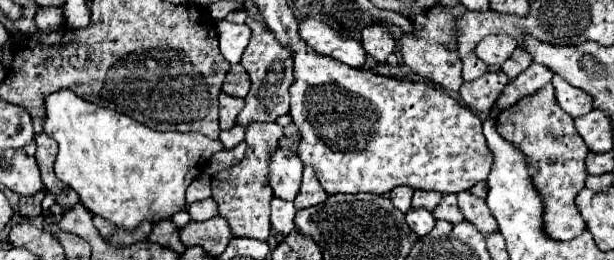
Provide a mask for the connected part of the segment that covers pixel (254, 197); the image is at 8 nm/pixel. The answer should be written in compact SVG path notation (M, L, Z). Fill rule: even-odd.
M251 123L245 129L247 153L241 163L219 171L211 179L213 199L219 205L219 215L225 217L233 229L235 237L251 237L265 241L271 233L269 223L269 205L273 199L273 189L269 187L269 159L283 139L283 127L277 123Z

